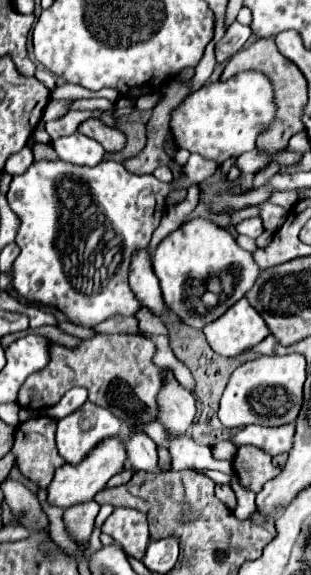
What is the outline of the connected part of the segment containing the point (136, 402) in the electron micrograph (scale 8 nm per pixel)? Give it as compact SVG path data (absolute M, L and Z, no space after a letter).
M98 334L84 340L74 350L50 344L50 352L50 364L42 372L28 376L22 394L18 394L18 404L22 408L36 410L40 406L54 406L70 388L80 386L88 390L92 404L114 412L114 416L128 426L144 426L158 418L158 392L166 382L166 368L154 364L156 344L150 338L132 334Z

